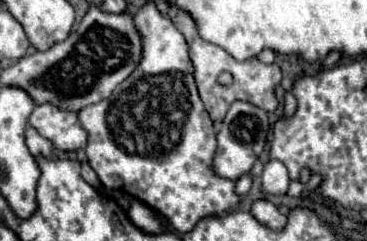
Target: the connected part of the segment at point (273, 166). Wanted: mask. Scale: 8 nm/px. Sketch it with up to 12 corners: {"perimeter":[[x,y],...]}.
{"perimeter":[[271,159],[261,181],[267,193],[285,195],[287,167]]}

